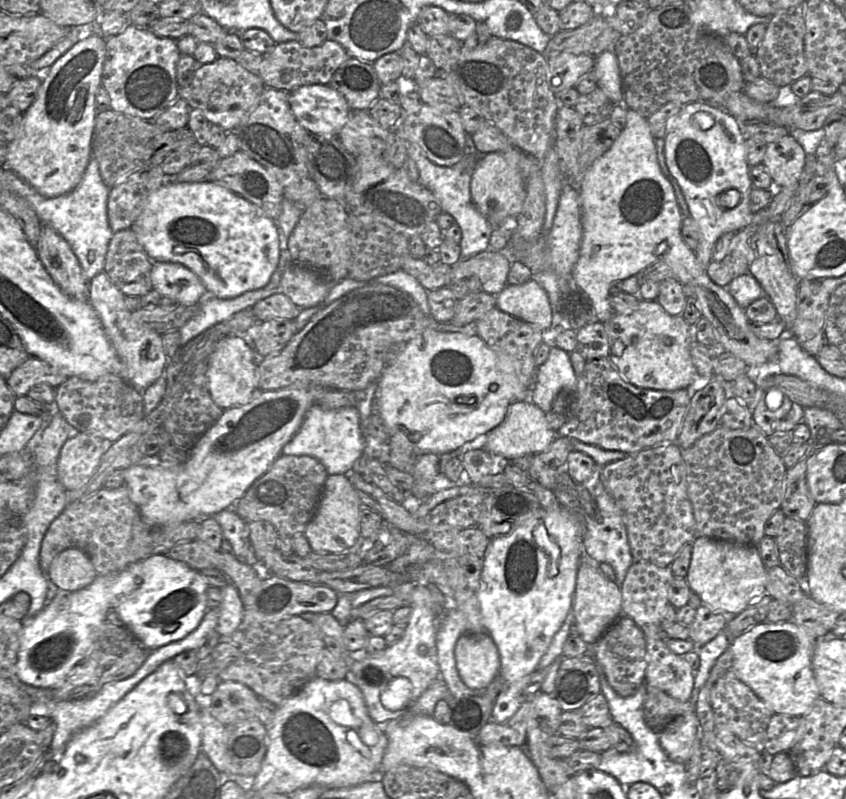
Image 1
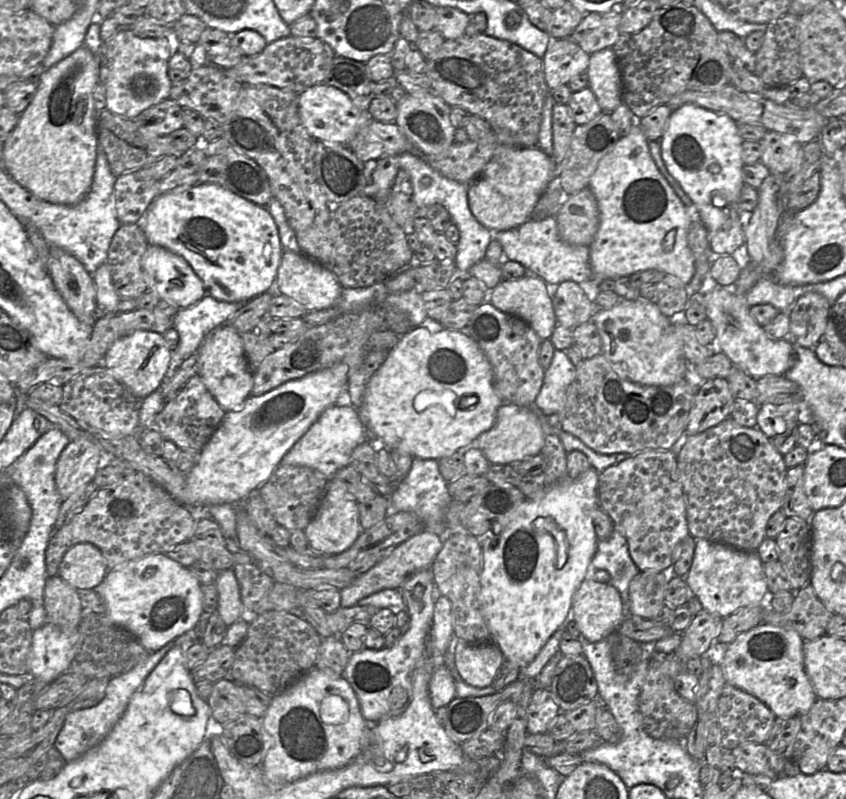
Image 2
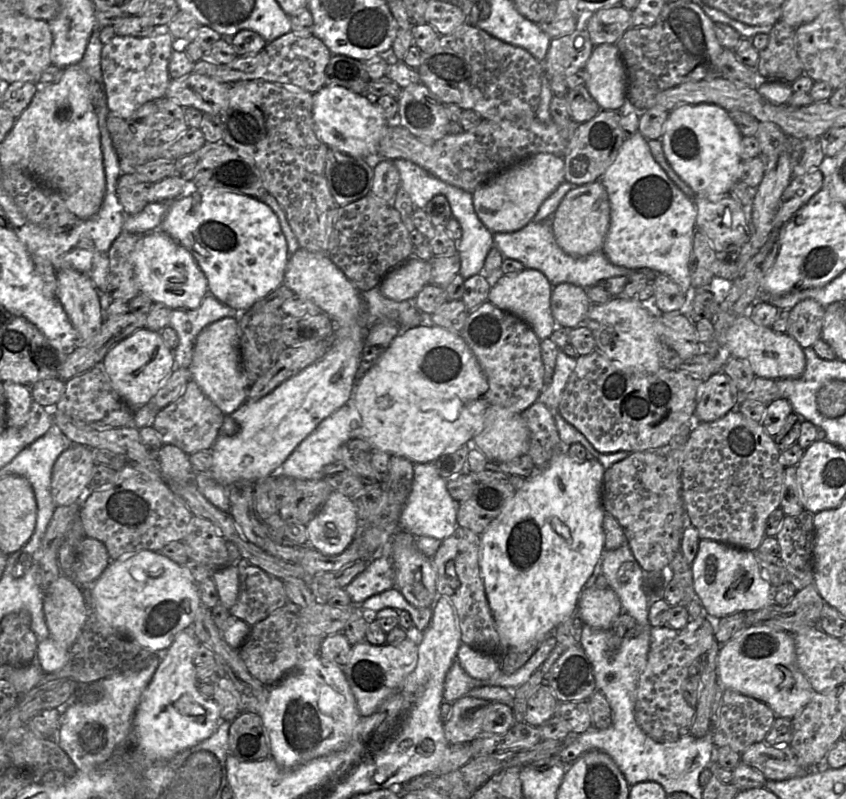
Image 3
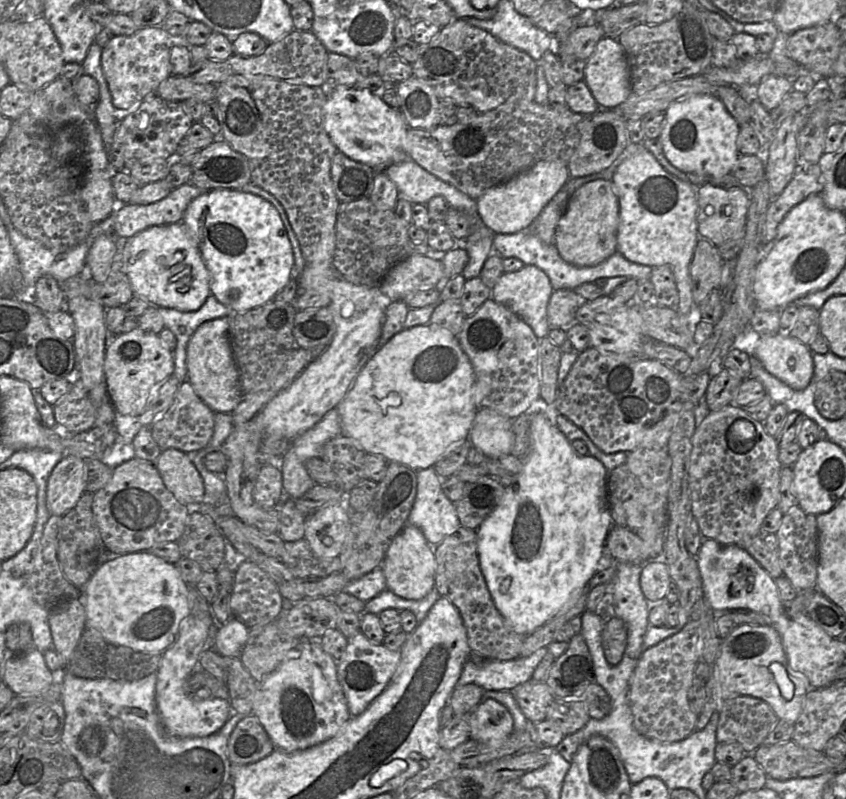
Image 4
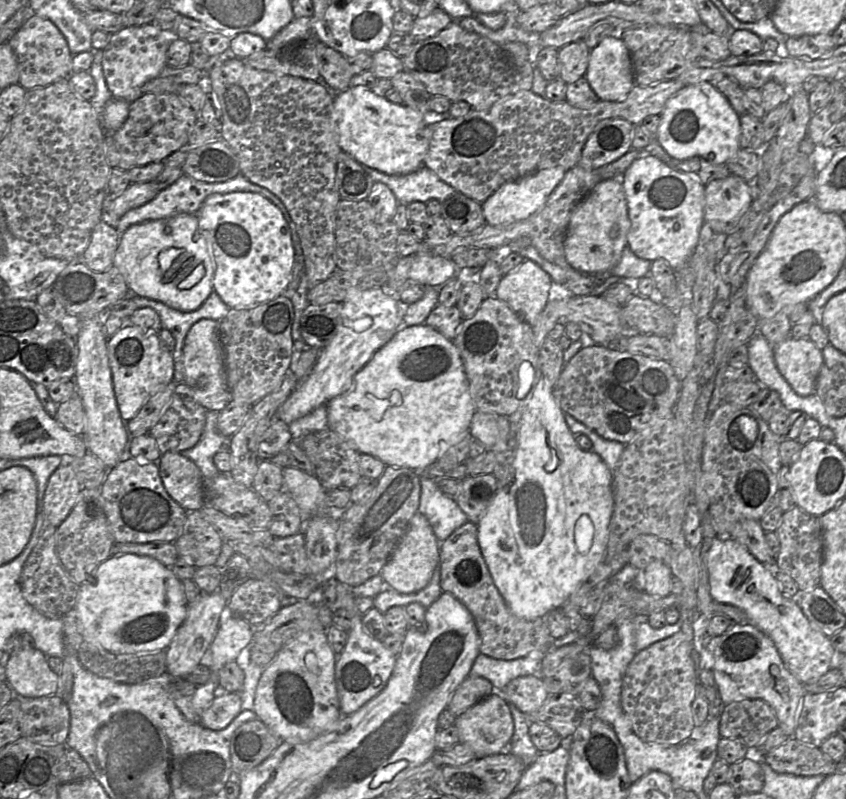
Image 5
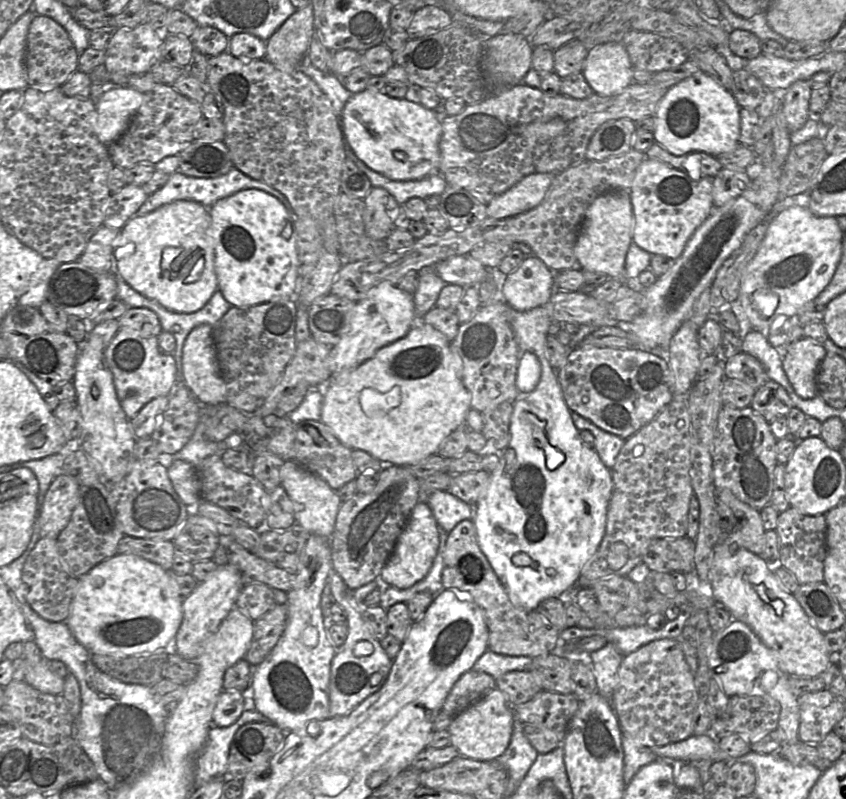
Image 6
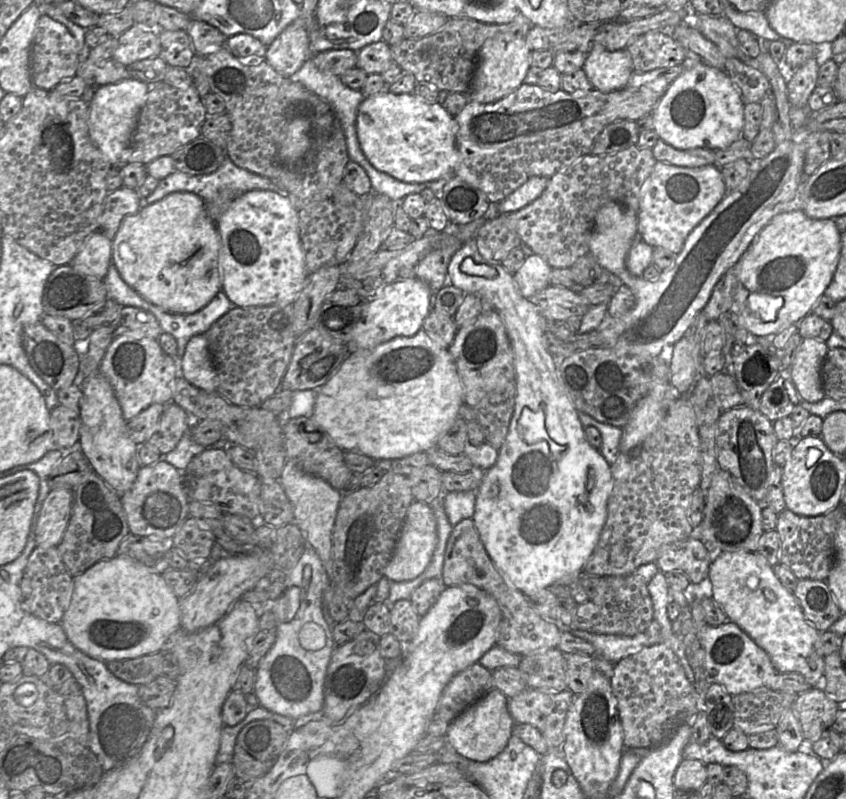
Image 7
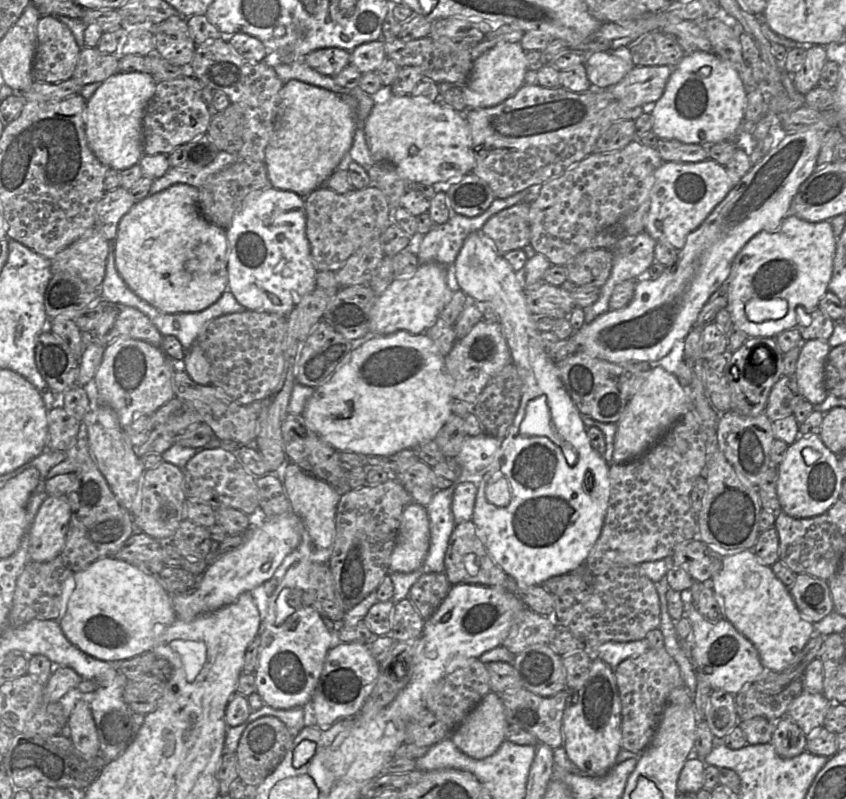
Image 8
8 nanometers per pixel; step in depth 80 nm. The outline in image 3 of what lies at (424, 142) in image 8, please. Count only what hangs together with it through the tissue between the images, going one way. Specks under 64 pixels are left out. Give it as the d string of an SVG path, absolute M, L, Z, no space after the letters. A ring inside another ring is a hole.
M324 86L313 95L313 119L318 138L329 149L355 158L375 160L380 140L390 122L395 122L385 118L376 101L341 86Z

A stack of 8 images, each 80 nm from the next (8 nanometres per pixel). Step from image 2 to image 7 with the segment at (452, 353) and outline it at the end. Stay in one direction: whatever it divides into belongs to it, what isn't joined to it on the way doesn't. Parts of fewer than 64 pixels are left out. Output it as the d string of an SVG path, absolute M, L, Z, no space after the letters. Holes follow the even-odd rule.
M422 328L411 337L397 336L370 349L351 351L336 373L318 389L312 418L343 451L360 452L373 460L399 459L414 453L427 452L431 448L436 447L441 436L452 426L458 417L458 411L463 404L464 388L458 375L456 364L449 352L449 347L438 345Z

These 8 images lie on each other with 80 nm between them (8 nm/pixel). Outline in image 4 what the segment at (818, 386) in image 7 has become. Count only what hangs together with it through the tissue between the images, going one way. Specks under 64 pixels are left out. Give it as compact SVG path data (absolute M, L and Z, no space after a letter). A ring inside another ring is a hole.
M781 330L774 335L760 335L751 357L757 358L767 372L794 390L805 389L814 374L809 346Z

